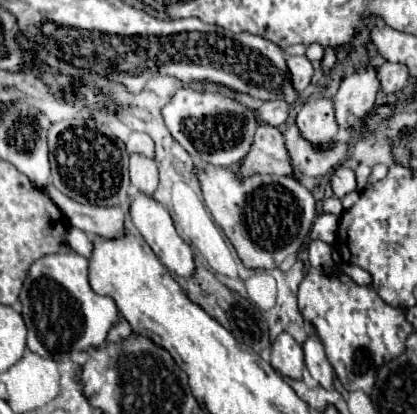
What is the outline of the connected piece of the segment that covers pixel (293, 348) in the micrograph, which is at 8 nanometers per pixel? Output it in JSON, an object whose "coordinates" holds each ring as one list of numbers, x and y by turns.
{"coordinates":[[282,332,272,344,270,344,270,364,274,370,278,370,282,376,288,378,302,378,304,368,304,356,302,346,286,332]]}

